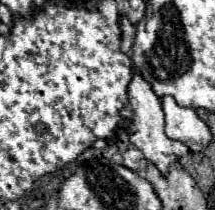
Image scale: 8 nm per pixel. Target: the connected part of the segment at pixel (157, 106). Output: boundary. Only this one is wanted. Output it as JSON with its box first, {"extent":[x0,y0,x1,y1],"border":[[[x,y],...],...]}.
{"extent":[129,74,189,174],"border":[[[133,74],[133,80],[129,84],[129,106],[133,110],[133,118],[131,118],[131,126],[129,126],[129,140],[131,144],[143,152],[143,156],[153,162],[163,174],[169,172],[169,166],[173,162],[177,162],[181,156],[185,156],[189,152],[189,148],[181,142],[175,142],[175,140],[169,140],[163,132],[165,128],[165,120],[163,120],[163,108],[161,108],[161,100],[153,94],[151,86],[139,76],[139,74]]]}

